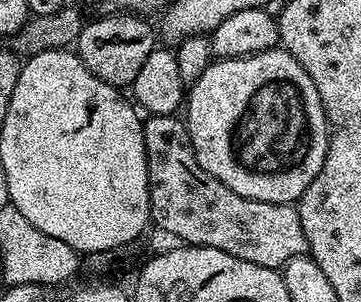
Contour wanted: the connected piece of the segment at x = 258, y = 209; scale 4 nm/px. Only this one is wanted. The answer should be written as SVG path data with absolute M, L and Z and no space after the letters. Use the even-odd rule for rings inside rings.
M149 115L143 123L149 178L149 218L152 226L174 235L174 240L194 247L210 247L255 265L284 268L288 259L306 254L305 234L296 206L291 203L251 201L239 197L223 181L211 177L189 144L189 128L184 118Z

